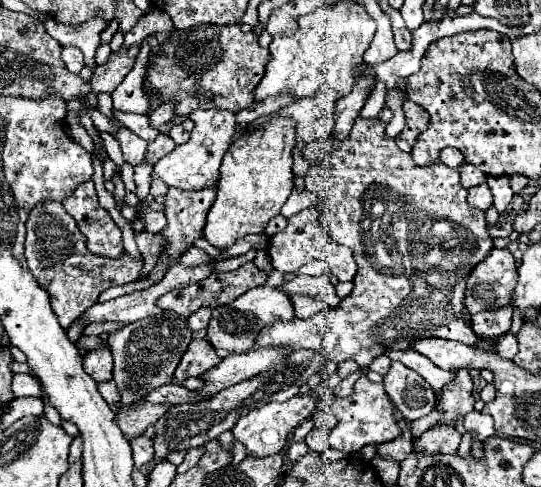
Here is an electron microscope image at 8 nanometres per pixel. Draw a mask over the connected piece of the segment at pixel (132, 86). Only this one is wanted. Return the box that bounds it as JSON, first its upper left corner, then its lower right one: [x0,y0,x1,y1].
[112,42,152,116]

